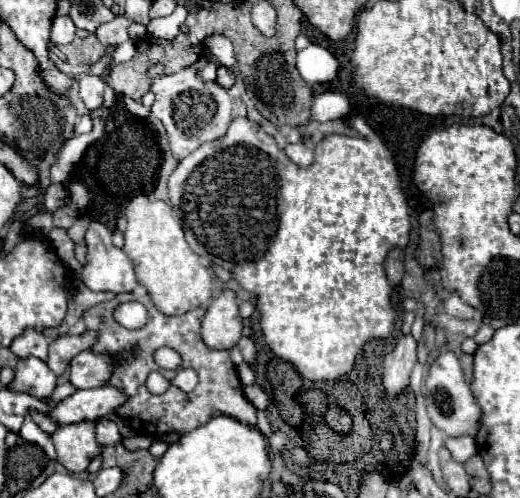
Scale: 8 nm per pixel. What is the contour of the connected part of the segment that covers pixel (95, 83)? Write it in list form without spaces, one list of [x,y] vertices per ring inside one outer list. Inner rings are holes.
[[[86,74],[80,78],[80,98],[84,100],[84,104],[90,112],[94,112],[96,108],[102,106],[104,88],[106,88],[106,82],[102,76]]]

